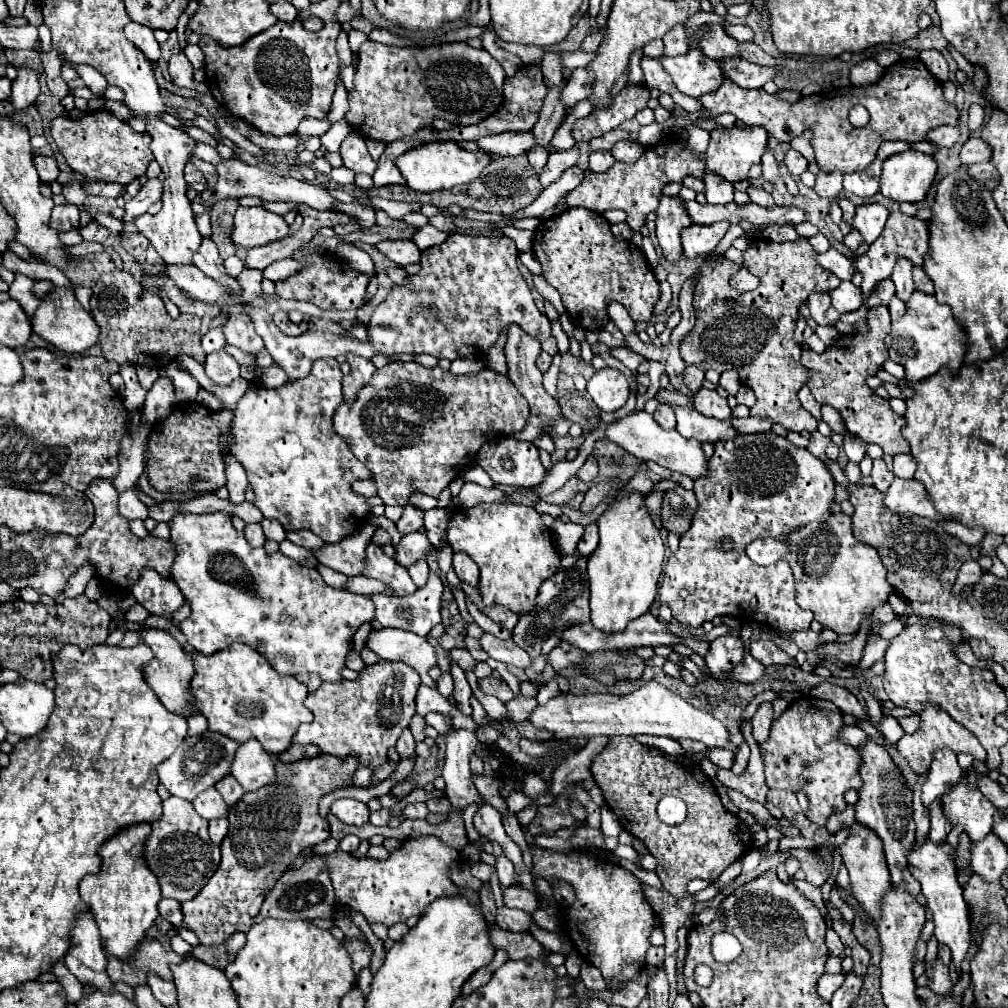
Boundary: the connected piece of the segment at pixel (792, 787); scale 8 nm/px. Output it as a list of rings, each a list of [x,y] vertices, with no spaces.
[[[800,697],[774,719],[768,741],[760,745],[768,787],[794,793],[804,791],[808,797],[804,815],[818,827],[824,827],[832,813],[842,813],[846,809],[844,793],[848,789],[858,789],[862,785],[858,775],[862,757],[854,747],[838,741],[838,731],[842,727],[842,711],[834,703],[816,697]]]

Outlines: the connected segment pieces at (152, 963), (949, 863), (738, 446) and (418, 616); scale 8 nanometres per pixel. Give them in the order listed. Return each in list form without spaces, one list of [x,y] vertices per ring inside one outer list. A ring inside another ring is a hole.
[[[144,937],[140,943],[140,949],[136,949],[136,957],[132,957],[132,965],[128,961],[120,961],[118,957],[112,957],[110,953],[104,953],[108,957],[108,977],[112,981],[124,981],[130,987],[146,983],[146,977],[150,973],[160,975],[162,979],[172,979],[170,963],[180,963],[184,957],[176,955],[170,947],[170,937]]]
[[[928,837],[922,845],[914,845],[908,853],[908,869],[922,883],[922,895],[926,897],[928,909],[934,915],[934,935],[940,943],[952,949],[952,961],[956,967],[968,953],[970,947],[970,921],[968,921],[968,905],[964,905],[962,887],[956,881],[956,863],[952,857],[952,847],[944,843],[932,843]]]
[[[772,431],[758,435],[738,435],[730,441],[716,443],[716,451],[708,461],[708,475],[694,481],[694,493],[698,499],[696,517],[692,517],[688,533],[680,537],[678,551],[670,555],[664,567],[660,603],[666,603],[672,609],[676,621],[692,629],[698,629],[702,627],[702,623],[712,621],[720,615],[770,625],[772,629],[782,633],[810,629],[814,615],[812,611],[804,611],[796,605],[794,575],[790,565],[786,561],[778,561],[774,565],[760,567],[750,561],[744,549],[748,543],[760,537],[786,539],[792,531],[804,527],[804,523],[824,521],[830,515],[830,503],[834,501],[834,479],[826,465],[808,449],[796,447],[788,439]],[[724,539],[730,539],[734,543],[730,551],[722,549]]]
[[[430,573],[424,587],[406,597],[394,595],[371,595],[376,605],[376,621],[384,627],[396,627],[414,631],[426,637],[434,625],[440,623],[440,599],[444,583],[436,573]]]

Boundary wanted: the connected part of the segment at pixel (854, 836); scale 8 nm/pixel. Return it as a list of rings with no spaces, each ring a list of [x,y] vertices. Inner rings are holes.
[[[854,821],[850,827],[850,835],[848,839],[842,843],[840,851],[842,851],[842,859],[844,865],[850,873],[850,883],[852,883],[852,895],[856,897],[856,901],[860,901],[860,905],[874,917],[880,917],[880,899],[884,897],[884,893],[890,887],[890,873],[886,867],[886,859],[884,859],[884,851],[880,845],[880,837],[876,837],[876,833],[872,833],[868,827],[860,827],[858,821]]]

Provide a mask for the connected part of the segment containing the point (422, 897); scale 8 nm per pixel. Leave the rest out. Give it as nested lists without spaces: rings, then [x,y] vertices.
[[[422,835],[416,839],[408,839],[396,851],[392,851],[386,861],[370,857],[358,859],[352,853],[344,853],[340,849],[322,857],[328,865],[328,873],[334,885],[336,907],[358,911],[366,917],[368,923],[384,923],[392,927],[412,915],[420,917],[434,899],[460,893],[460,889],[448,877],[450,863],[454,861],[454,857],[460,857],[460,853],[444,845],[436,837]]]

